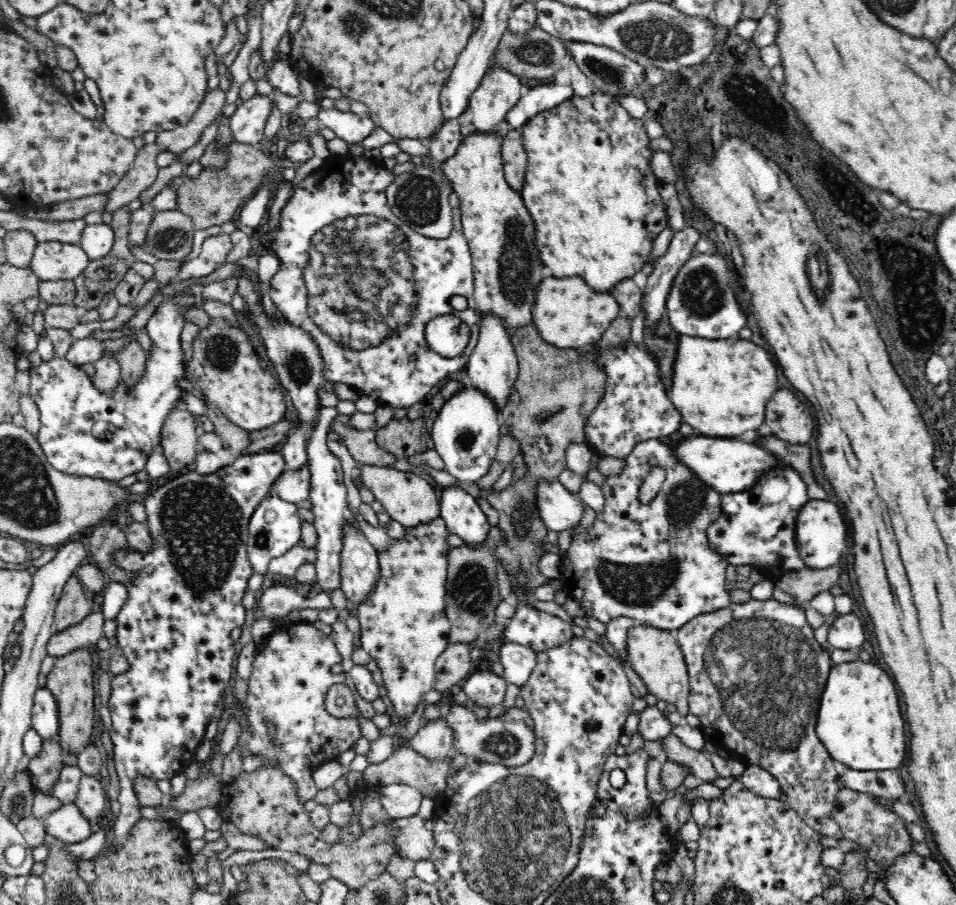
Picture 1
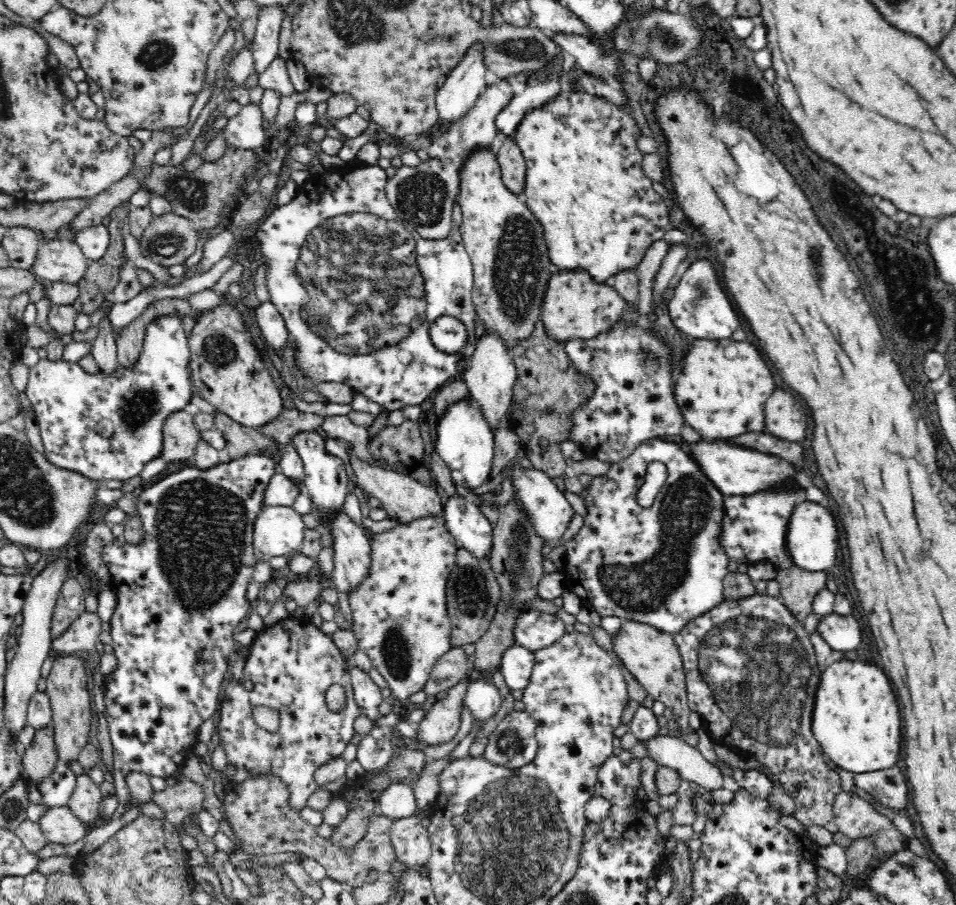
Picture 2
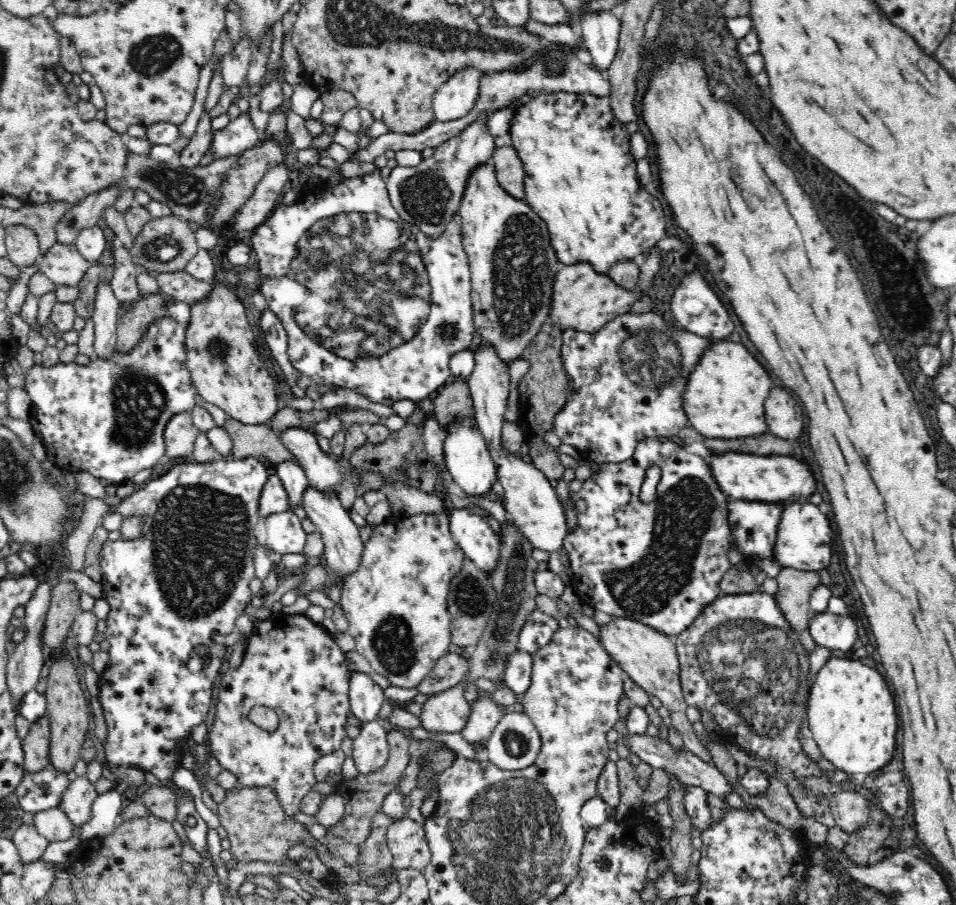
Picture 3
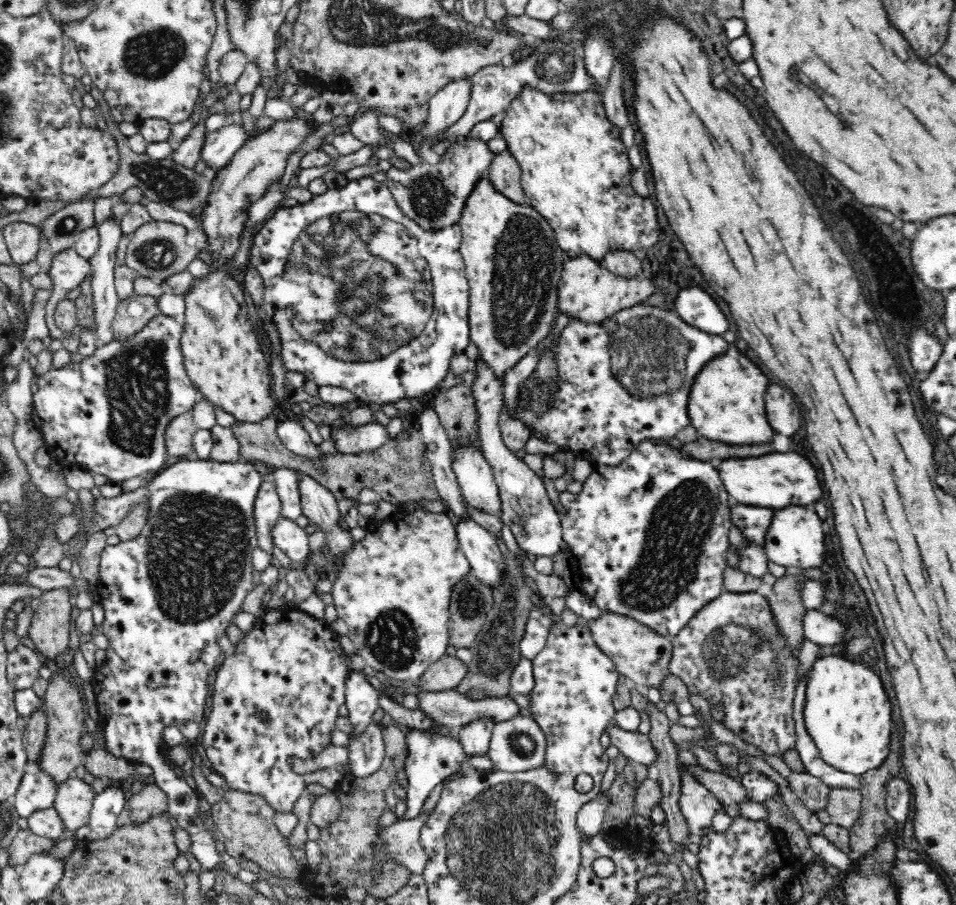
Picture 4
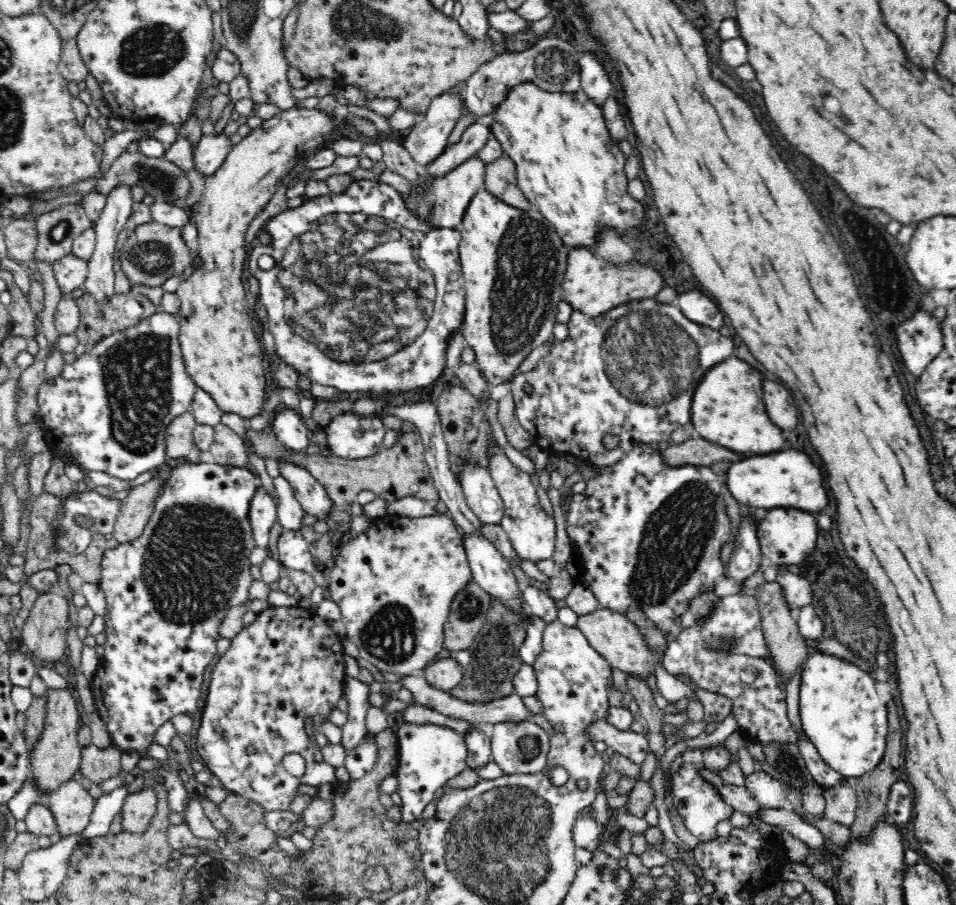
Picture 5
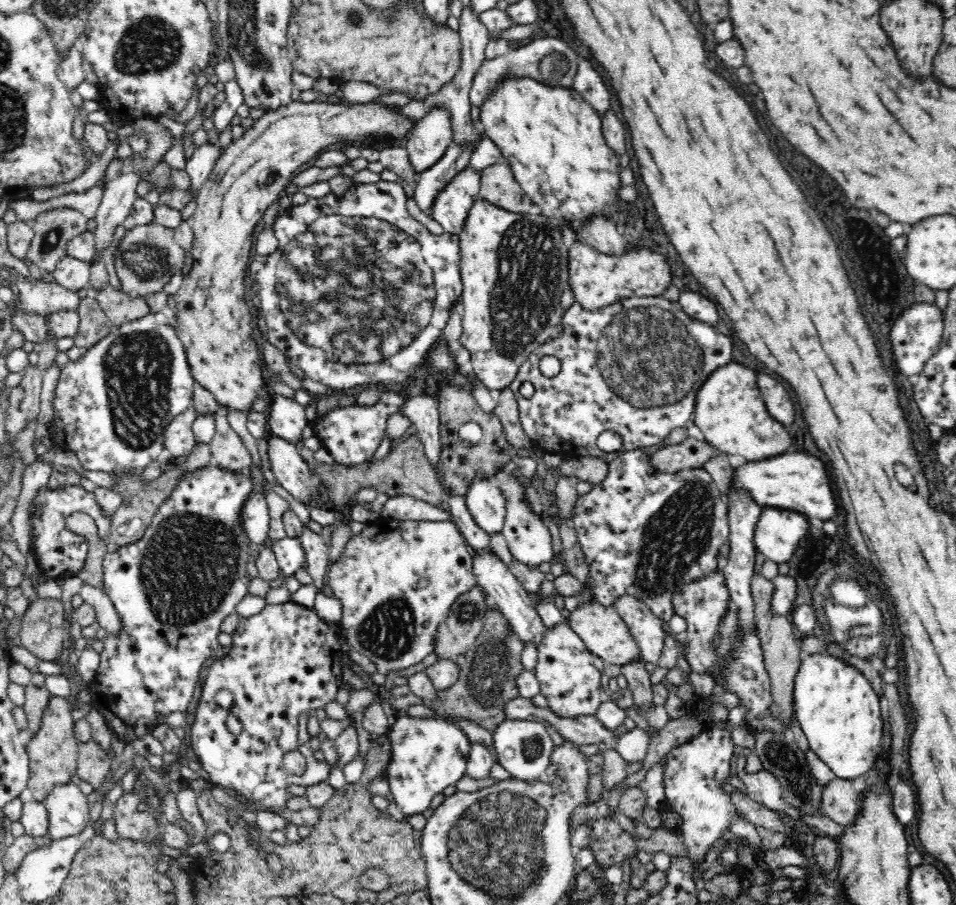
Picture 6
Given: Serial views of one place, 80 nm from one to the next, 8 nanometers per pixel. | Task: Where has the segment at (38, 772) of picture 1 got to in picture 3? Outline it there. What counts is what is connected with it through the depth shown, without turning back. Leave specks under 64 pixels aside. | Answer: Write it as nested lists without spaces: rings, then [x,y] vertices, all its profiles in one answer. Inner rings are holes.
[[[46,715],[40,716],[30,726],[30,731],[23,739],[24,769],[30,773],[40,772],[50,766],[50,721]]]

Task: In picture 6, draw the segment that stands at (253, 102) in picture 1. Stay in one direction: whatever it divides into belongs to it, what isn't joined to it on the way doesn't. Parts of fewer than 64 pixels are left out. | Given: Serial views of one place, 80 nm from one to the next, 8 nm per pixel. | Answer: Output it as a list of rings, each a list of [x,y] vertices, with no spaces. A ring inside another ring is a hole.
[[[205,143],[200,147],[196,147],[192,157],[186,161],[185,171],[190,178],[190,193],[192,200],[188,200],[188,204],[184,204],[184,208],[179,211],[182,213],[182,220],[187,221],[196,210],[197,194],[208,180],[218,156],[221,152],[216,147],[216,144]]]

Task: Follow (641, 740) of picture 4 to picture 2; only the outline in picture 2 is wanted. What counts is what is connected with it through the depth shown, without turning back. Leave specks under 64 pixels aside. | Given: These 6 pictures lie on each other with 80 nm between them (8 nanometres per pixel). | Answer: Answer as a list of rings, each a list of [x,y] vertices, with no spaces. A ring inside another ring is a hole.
[[[657,736],[650,738],[646,741],[638,741],[642,743],[646,748],[647,757],[654,760],[659,767],[666,766],[672,768],[675,772],[678,772],[679,778],[682,782],[694,782],[700,789],[706,791],[716,792],[716,790],[722,790],[724,787],[723,776],[720,770],[716,768],[715,764],[710,764],[708,760],[704,759],[704,756],[700,754],[696,747],[689,746],[685,741],[678,738],[672,738],[672,736]]]

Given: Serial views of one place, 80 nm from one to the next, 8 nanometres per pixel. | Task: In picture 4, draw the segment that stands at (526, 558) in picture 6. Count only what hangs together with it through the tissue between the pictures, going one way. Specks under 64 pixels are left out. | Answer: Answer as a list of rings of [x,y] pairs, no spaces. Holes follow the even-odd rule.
[[[482,359],[476,360],[476,382],[471,390],[476,400],[479,416],[480,449],[492,472],[501,498],[501,521],[510,527],[512,535],[524,554],[536,557],[554,556],[560,550],[563,540],[560,513],[552,501],[548,499],[546,488],[536,474],[528,467],[526,462],[517,453],[511,451],[501,437],[498,424],[498,412],[504,403],[504,398],[498,394],[503,385],[503,379],[498,379],[494,371]]]

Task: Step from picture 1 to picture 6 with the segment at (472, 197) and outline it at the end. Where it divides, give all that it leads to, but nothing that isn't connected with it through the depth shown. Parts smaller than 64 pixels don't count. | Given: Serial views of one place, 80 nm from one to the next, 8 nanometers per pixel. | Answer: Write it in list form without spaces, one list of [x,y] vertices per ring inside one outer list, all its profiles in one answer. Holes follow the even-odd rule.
[[[480,198],[474,201],[458,237],[464,308],[459,340],[470,353],[474,378],[488,391],[502,391],[514,382],[520,365],[528,360],[528,356],[558,334],[556,328],[565,314],[561,296],[569,286],[569,249],[551,219],[530,213],[514,214]]]

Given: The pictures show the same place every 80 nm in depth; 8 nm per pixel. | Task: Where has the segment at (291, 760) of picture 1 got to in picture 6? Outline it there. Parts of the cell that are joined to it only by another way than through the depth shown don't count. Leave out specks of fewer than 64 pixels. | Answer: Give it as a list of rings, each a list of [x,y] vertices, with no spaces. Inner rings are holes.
[[[293,600],[281,604],[266,604],[258,614],[240,617],[232,634],[233,643],[227,656],[209,664],[201,682],[200,698],[190,728],[190,745],[215,786],[239,795],[257,810],[282,809],[291,798],[287,794],[288,786],[312,786],[325,782],[330,775],[331,765],[316,760],[314,751],[304,746],[298,716],[302,712],[324,708],[336,698],[336,692],[343,684],[342,667],[345,665],[346,653],[342,651],[336,629],[322,620],[314,609],[308,609]],[[222,688],[230,690],[234,696],[229,708],[222,708],[214,701],[214,694]],[[228,714],[234,714],[242,722],[243,730],[238,736],[226,730],[224,720],[228,718]],[[290,751],[301,752],[305,757],[307,768],[303,776],[295,777],[283,769],[284,754]]]

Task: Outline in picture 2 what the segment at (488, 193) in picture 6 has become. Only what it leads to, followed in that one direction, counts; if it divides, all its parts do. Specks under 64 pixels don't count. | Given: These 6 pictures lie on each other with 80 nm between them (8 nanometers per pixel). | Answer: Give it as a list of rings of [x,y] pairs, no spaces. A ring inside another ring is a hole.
[[[513,135],[500,146],[496,161],[500,165],[500,177],[510,192],[522,196],[525,189],[526,165],[520,147],[514,143]]]

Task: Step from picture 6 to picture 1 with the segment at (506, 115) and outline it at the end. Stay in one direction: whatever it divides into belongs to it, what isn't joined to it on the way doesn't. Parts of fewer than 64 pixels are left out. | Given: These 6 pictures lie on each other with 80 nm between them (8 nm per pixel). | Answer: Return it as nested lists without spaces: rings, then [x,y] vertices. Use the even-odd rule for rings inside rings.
[[[595,90],[590,95],[581,97],[578,95],[546,108],[538,114],[534,114],[532,118],[528,118],[528,122],[520,129],[522,133],[522,146],[526,151],[528,166],[525,174],[524,184],[520,190],[526,208],[529,210],[531,217],[536,223],[536,244],[540,249],[540,258],[542,262],[552,268],[552,274],[556,278],[565,278],[578,276],[582,277],[590,289],[598,293],[611,293],[611,291],[622,281],[631,278],[640,271],[646,263],[649,262],[652,244],[662,230],[668,227],[668,215],[666,215],[666,206],[658,192],[658,186],[663,184],[652,173],[650,167],[650,138],[646,133],[646,128],[638,118],[630,116],[630,113],[618,104],[614,97],[607,93],[601,93]]]

